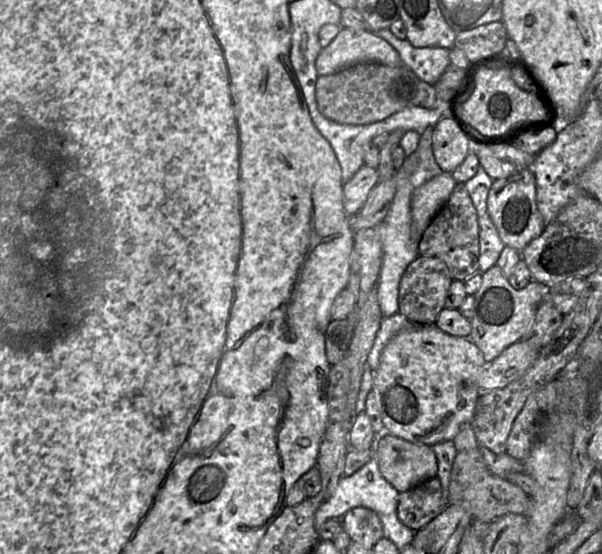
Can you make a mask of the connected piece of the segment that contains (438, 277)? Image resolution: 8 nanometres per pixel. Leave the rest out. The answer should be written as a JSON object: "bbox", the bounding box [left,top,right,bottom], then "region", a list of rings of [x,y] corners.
{"bbox":[398,255,452,324],"region":[[[418,255],[402,275],[398,293],[398,313],[413,324],[435,324],[441,310],[445,308],[445,297],[452,278],[444,261],[435,257]]]}

